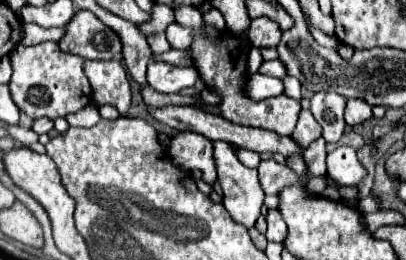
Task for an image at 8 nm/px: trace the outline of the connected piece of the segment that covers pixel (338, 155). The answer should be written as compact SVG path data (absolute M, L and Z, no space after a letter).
M342 146L328 154L328 176L338 186L355 186L366 178L366 174L368 172L360 164L354 148Z

